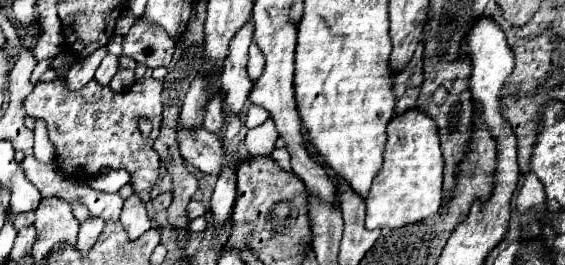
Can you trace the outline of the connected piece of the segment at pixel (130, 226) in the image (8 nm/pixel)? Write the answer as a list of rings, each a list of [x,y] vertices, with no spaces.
[[[131,194],[125,200],[119,220],[121,220],[125,232],[129,234],[129,240],[137,240],[141,234],[145,234],[151,228],[151,220],[147,216],[145,202],[137,194]]]

